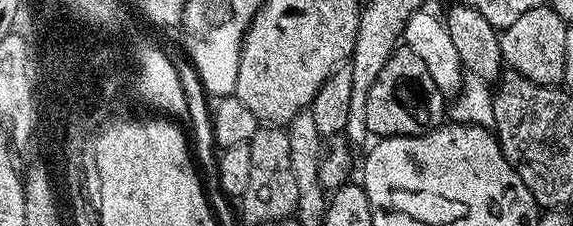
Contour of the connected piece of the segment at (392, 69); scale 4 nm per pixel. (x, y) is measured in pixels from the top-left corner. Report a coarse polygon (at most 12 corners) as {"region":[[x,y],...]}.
{"region":[[396,49],[365,103],[368,134],[416,137],[444,121],[445,94]]}

